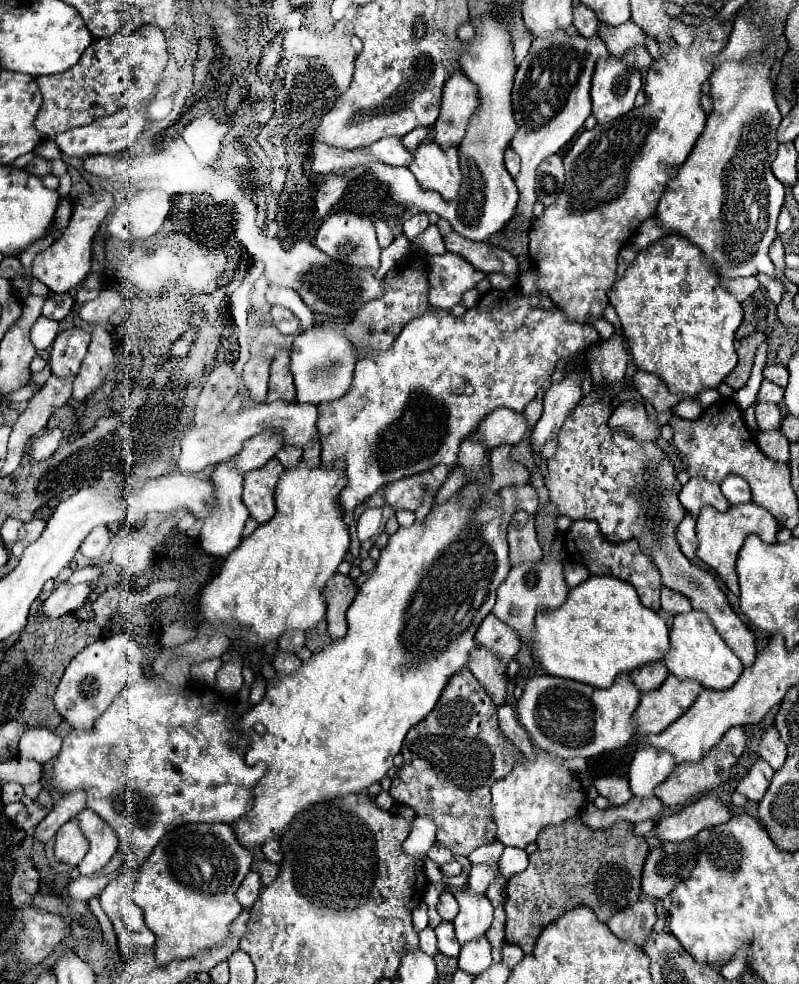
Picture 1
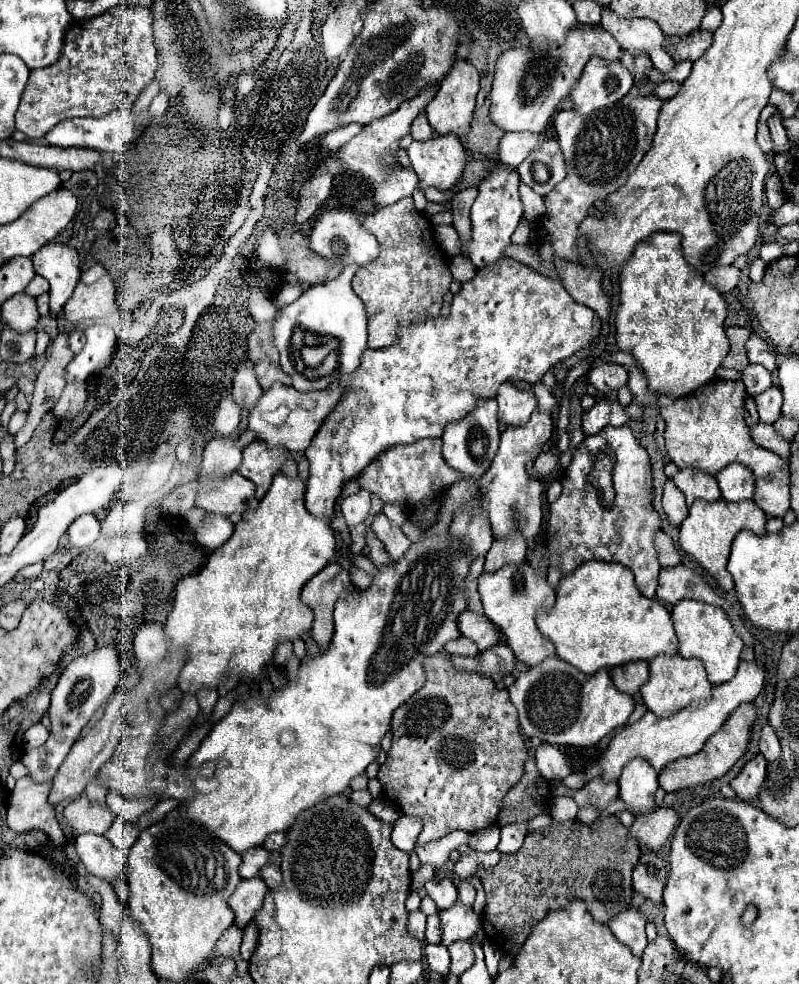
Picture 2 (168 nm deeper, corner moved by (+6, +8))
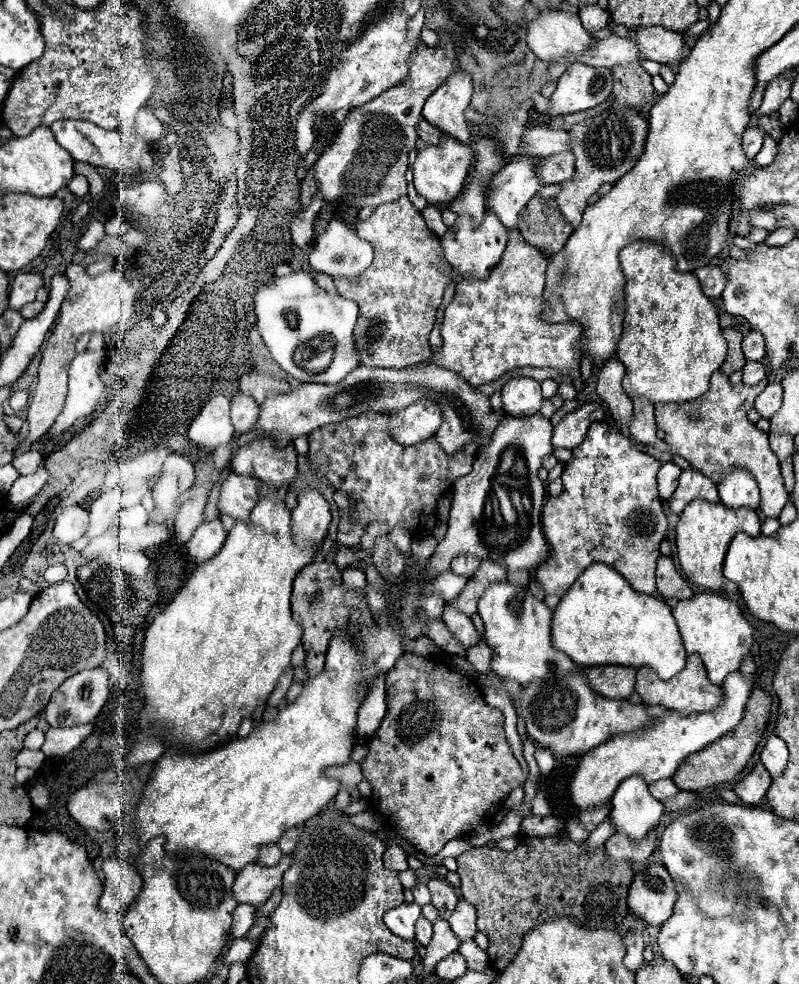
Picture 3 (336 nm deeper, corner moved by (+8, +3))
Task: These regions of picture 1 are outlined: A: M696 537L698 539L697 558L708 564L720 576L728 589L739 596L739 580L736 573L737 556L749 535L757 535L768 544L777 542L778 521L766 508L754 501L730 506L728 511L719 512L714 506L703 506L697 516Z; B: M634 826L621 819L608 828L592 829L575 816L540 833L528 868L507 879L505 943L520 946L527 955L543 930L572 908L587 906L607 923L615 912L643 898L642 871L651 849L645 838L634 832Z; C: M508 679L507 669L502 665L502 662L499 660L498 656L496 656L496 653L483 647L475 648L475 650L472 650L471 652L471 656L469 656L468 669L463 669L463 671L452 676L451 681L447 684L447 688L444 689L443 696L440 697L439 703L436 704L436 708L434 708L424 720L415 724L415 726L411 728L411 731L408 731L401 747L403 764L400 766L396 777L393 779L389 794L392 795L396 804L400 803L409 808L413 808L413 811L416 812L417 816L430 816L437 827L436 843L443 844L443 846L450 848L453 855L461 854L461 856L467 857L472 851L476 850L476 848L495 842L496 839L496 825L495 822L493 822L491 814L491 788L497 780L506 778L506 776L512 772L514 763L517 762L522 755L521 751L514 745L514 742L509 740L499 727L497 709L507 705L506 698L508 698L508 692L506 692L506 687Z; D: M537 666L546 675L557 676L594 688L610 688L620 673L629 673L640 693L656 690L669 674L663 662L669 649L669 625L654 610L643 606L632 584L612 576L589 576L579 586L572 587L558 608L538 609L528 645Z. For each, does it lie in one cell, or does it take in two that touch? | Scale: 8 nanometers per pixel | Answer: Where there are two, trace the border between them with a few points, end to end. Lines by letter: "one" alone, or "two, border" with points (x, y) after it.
A: one
B: one
C: two, border (468, 668), (482, 688), (497, 708)
D: two, border (662, 661), (660, 659), (650, 661), (628, 672)

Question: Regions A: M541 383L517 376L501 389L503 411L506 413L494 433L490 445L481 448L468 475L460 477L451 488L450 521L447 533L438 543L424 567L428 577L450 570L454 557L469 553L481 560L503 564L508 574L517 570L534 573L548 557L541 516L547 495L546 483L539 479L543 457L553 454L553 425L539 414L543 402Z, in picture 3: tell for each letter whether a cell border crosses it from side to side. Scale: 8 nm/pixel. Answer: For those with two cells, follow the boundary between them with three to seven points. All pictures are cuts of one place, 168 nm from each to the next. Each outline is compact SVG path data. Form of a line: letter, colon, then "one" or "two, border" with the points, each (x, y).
A: two, border (538, 414), (519, 417), (506, 416)

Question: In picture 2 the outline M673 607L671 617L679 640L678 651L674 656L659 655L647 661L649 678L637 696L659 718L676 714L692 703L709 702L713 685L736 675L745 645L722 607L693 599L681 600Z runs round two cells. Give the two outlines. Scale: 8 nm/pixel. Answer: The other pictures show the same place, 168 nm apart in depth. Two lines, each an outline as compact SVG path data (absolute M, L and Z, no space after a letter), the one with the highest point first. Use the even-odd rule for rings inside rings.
M693 599L681 600L673 607L671 617L679 640L678 655L702 660L708 681L713 685L731 680L742 662L740 656L745 644L736 633L728 613L722 607Z
M676 653L674 656L655 656L647 661L647 664L649 678L640 687L637 698L646 705L647 710L651 710L659 718L676 714L678 711L691 706L692 703L703 704L712 699L713 684L708 681L702 660L683 658Z

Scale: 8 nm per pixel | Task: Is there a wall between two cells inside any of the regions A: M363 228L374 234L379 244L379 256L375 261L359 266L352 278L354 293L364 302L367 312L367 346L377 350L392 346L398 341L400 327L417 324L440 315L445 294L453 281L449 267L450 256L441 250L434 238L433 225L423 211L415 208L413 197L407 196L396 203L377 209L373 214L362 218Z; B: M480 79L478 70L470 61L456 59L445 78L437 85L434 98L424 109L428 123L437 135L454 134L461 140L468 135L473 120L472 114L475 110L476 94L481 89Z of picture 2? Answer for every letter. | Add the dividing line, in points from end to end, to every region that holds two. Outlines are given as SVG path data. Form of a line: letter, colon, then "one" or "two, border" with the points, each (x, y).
A: one
B: one

